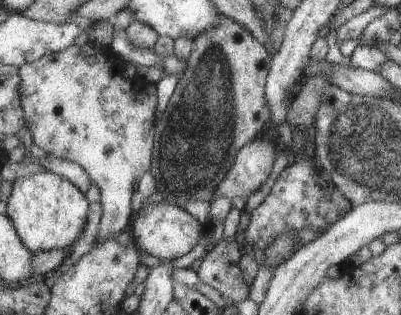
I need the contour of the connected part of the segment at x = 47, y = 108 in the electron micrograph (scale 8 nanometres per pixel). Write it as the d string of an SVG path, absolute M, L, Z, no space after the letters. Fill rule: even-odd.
M89 43L81 46L68 45L57 53L45 53L37 61L18 67L20 74L20 104L24 110L25 123L29 129L32 143L46 154L55 158L72 161L82 167L89 179L99 189L99 201L102 214L97 223L95 243L105 241L109 235L125 230L131 217L131 193L133 183L149 170L152 161L153 147L153 113L155 113L154 83L142 77L135 78L135 97L133 97L133 113L105 113L103 103L93 103L101 95L101 91L111 81L111 65L109 55L95 49Z

